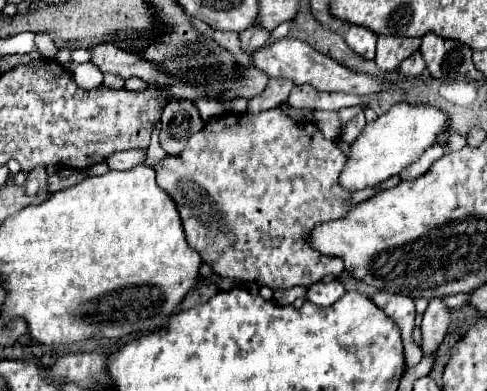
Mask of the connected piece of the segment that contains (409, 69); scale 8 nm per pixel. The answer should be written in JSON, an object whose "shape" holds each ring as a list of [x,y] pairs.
{"shape":[[[414,52],[414,56],[406,58],[406,60],[400,64],[400,68],[398,68],[398,72],[400,72],[402,76],[408,76],[408,78],[416,78],[416,76],[420,76],[424,70],[426,70],[426,64],[424,64],[420,52]]]}

